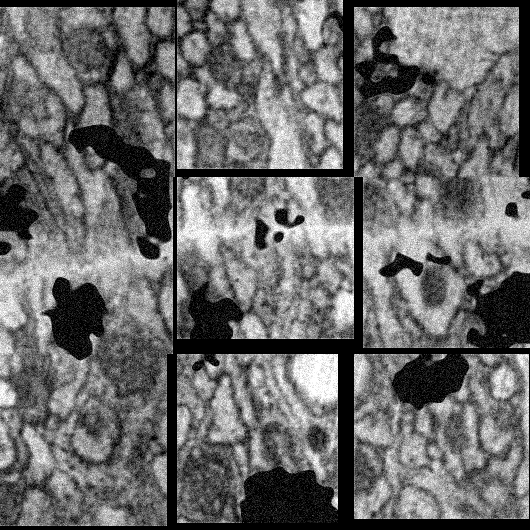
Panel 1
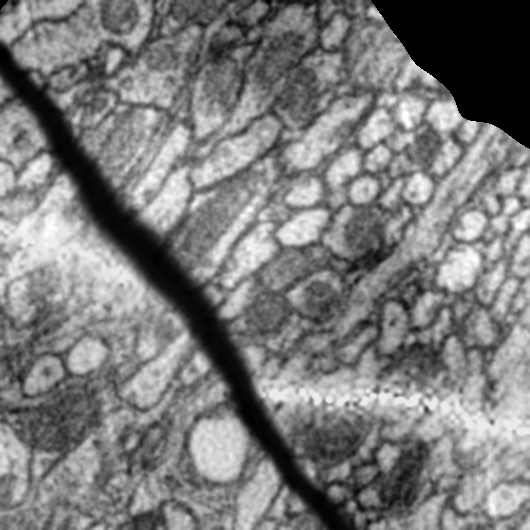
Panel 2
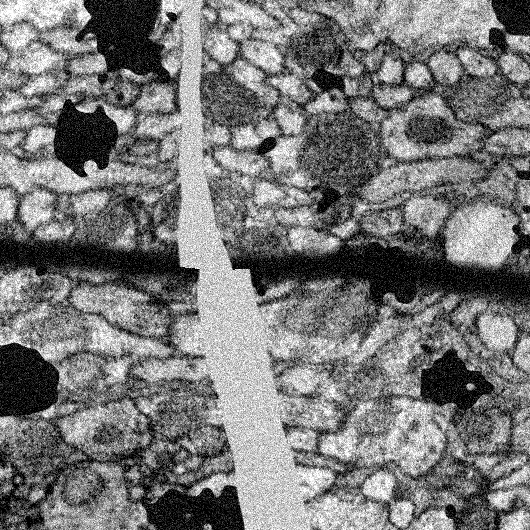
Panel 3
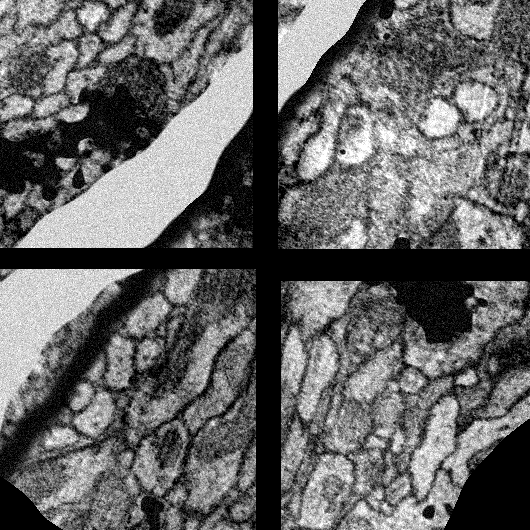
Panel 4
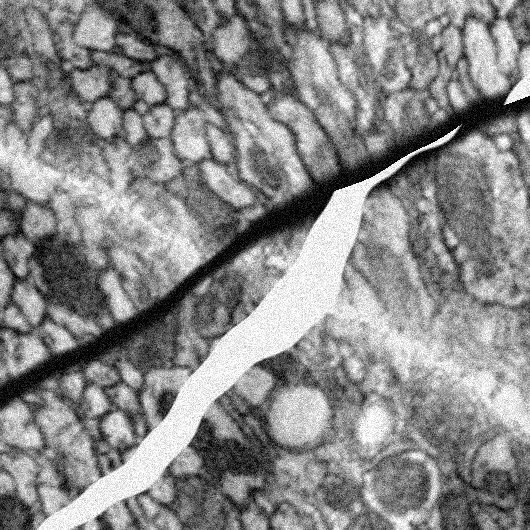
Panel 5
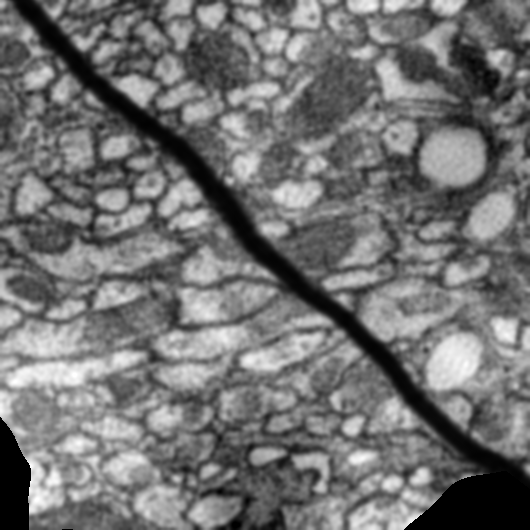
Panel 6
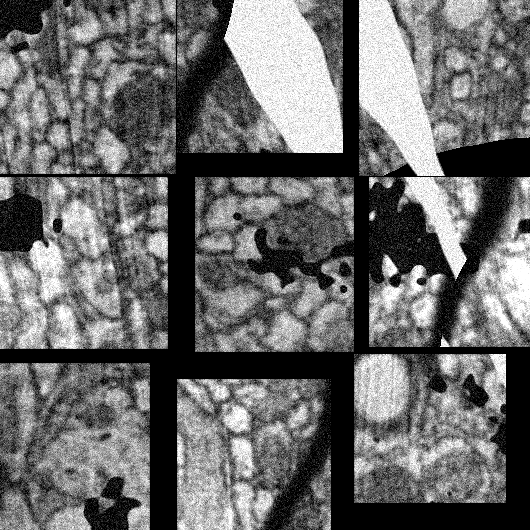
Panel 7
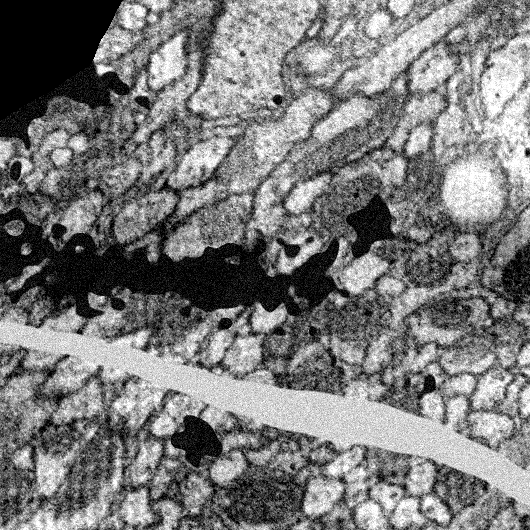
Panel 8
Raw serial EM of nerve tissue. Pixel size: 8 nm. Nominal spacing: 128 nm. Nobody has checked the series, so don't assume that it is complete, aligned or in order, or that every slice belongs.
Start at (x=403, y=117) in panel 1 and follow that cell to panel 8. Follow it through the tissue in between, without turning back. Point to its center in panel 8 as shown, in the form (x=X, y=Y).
(x=420, y=478)

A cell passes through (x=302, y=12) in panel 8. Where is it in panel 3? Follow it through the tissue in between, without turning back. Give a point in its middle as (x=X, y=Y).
(x=407, y=433)

